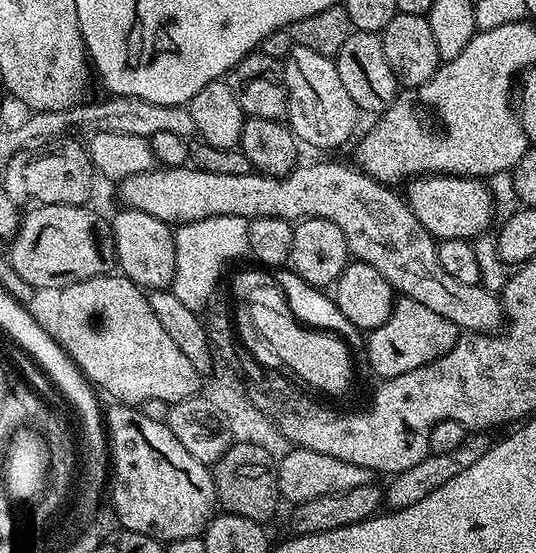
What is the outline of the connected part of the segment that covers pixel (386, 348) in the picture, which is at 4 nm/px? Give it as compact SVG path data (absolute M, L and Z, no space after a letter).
M397 298L392 304L390 317L386 317L378 329L367 332L366 346L371 374L376 374L377 380L383 381L410 373L410 369L418 369L450 353L457 338L458 329L446 317L438 317L434 309L426 309L426 305L413 299Z

